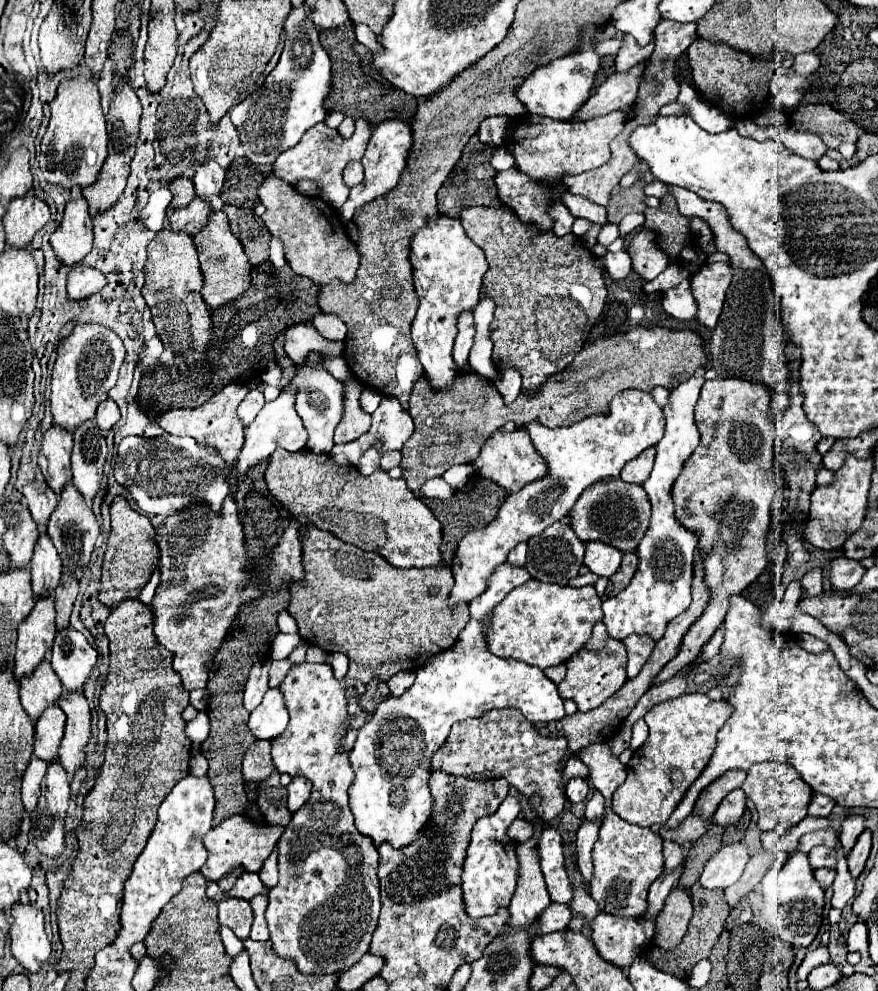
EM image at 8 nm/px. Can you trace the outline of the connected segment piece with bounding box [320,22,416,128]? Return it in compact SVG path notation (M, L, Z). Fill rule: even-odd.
M346 22L346 24L332 28L332 30L322 30L320 40L322 40L322 46L326 48L326 52L330 52L330 60L334 64L332 90L330 90L330 96L326 96L326 110L328 112L340 110L352 118L366 116L370 120L372 128L376 128L376 124L380 124L384 120L410 122L414 118L414 114L416 114L414 96L406 96L406 92L398 92L398 88L380 84L376 80L372 80L368 74L364 74L360 58L354 54L356 38L354 38L352 22Z

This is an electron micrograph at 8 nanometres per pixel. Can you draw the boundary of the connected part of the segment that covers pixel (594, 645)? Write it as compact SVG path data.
M598 622L598 624L594 624L594 632L592 632L592 638L588 640L586 648L588 650L600 650L606 644L606 638L608 638L606 626L604 626L604 622Z

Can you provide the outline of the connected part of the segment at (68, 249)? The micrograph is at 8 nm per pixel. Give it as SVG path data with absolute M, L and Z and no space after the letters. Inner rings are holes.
M80 196L74 200L68 200L62 222L56 228L56 232L50 236L50 246L56 250L62 264L68 264L68 266L80 262L90 252L90 248L92 248L92 216L88 214L86 200L82 200Z

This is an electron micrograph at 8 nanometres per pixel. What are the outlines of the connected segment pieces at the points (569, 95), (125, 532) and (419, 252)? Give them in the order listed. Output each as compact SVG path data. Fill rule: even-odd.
M588 24L582 28L582 36L578 42L578 48L570 52L568 56L562 56L546 66L538 66L516 90L518 100L526 106L530 114L538 114L552 120L568 120L586 100L590 94L590 88L594 84L594 74L600 64L600 56L596 54L594 46L602 40L610 40L616 36L616 28L612 24L606 26L592 26Z
M116 496L112 500L110 516L112 516L112 532L108 536L108 546L102 562L102 576L100 576L102 586L98 590L98 602L116 608L116 604L120 604L122 600L138 598L142 588L148 584L152 572L158 568L160 550L150 520L138 514L134 508L130 508L124 496Z
M438 218L418 230L412 240L410 262L414 268L414 286L420 308L412 322L412 340L424 368L424 376L434 390L448 390L458 372L452 360L452 346L458 334L456 320L462 310L472 310L478 304L482 276L488 270L484 252L466 236L460 220Z

